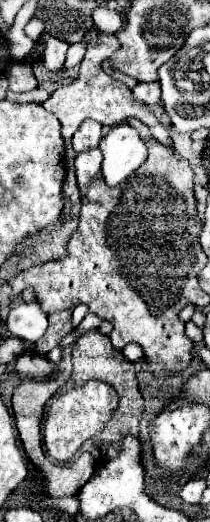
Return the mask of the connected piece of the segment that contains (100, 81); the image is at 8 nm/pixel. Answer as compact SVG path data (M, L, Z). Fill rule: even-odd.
M98 33L96 41L90 41L88 43L88 49L86 49L86 55L80 63L80 75L78 79L72 83L72 85L64 85L60 89L56 89L50 99L46 99L44 107L48 111L52 111L58 121L62 123L62 137L64 141L68 143L74 135L74 131L80 127L80 123L84 119L94 119L98 121L100 125L118 125L118 123L124 123L128 117L138 117L142 123L146 123L150 127L150 133L154 139L158 139L162 145L166 145L168 149L172 149L172 139L170 139L170 133L168 129L156 119L156 115L140 101L136 101L132 97L132 91L122 83L122 81L116 81L112 79L110 75L106 75L102 71L102 63L106 59L112 57L112 53L116 51L116 47L120 47L120 41L116 39L116 35L104 35L104 33Z

